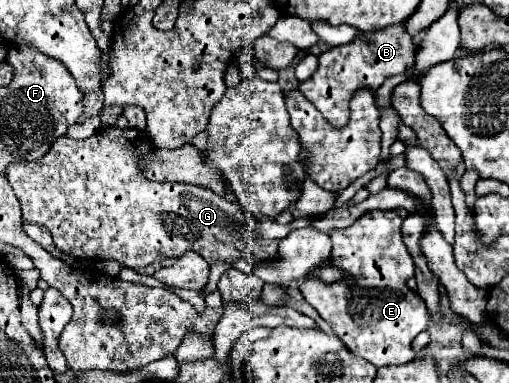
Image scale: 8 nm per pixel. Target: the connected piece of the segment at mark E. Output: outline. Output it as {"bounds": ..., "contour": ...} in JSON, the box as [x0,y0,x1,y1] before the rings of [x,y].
{"bounds":[300,207,430,367],"contour":[[[402,207],[392,211],[372,211],[362,215],[352,227],[332,231],[330,237],[332,237],[334,249],[328,263],[348,271],[350,279],[324,285],[318,279],[314,279],[314,275],[310,275],[310,277],[304,277],[304,283],[300,287],[304,299],[320,313],[320,317],[344,341],[348,351],[358,357],[364,357],[376,367],[410,363],[416,357],[416,353],[412,351],[412,339],[430,325],[430,315],[426,305],[422,305],[422,299],[418,297],[418,293],[406,287],[406,279],[414,277],[414,261],[406,251],[406,245],[402,243],[402,233],[400,233],[400,225],[406,217],[408,217],[408,211]]]}

